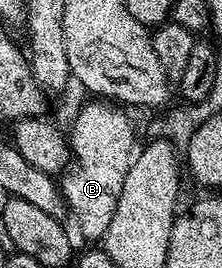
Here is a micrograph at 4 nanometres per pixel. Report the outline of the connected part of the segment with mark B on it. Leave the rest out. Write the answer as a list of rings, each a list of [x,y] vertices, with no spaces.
[[[87,100],[83,107],[75,114],[75,123],[69,130],[71,143],[71,157],[73,159],[69,169],[61,178],[61,193],[65,201],[69,218],[75,221],[79,234],[83,238],[101,240],[105,232],[109,232],[109,223],[113,220],[113,212],[117,212],[117,200],[121,200],[121,187],[125,184],[125,176],[131,167],[131,160],[136,153],[135,130],[127,119],[128,111],[112,104],[107,100]]]

